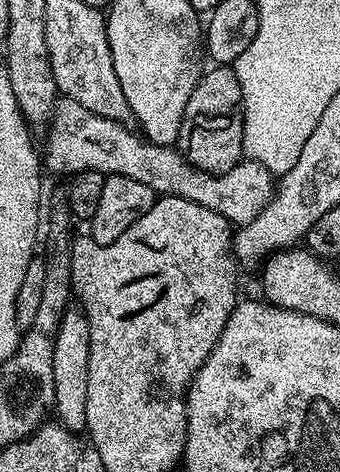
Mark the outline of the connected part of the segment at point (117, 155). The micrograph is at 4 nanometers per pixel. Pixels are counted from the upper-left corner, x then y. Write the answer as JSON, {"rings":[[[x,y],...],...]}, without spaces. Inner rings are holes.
{"rings":[[[65,97],[55,103],[48,128],[44,150],[42,146],[42,162],[54,173],[71,176],[83,170],[93,170],[105,176],[130,176],[130,180],[146,184],[146,188],[150,188],[158,196],[173,194],[179,198],[194,200],[194,204],[202,204],[202,208],[218,212],[236,228],[254,220],[254,216],[258,216],[262,208],[266,208],[274,193],[274,176],[262,164],[242,160],[234,168],[230,168],[230,172],[211,174],[186,161],[179,149],[149,142],[135,129],[127,130],[129,127],[125,123],[98,116],[82,108],[82,104],[78,104],[73,98]]]}

